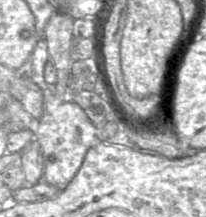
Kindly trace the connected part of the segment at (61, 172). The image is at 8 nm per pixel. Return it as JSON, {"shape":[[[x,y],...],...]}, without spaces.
{"shape":[[[41,38],[28,58],[31,61],[31,80],[43,91],[43,114],[34,126],[34,139],[41,147],[44,169],[42,180],[61,190],[68,186],[74,178],[87,151],[98,144],[96,129],[84,110],[73,101],[65,101],[58,97],[55,85],[48,84],[44,79],[44,67],[49,60],[47,42]]]}

